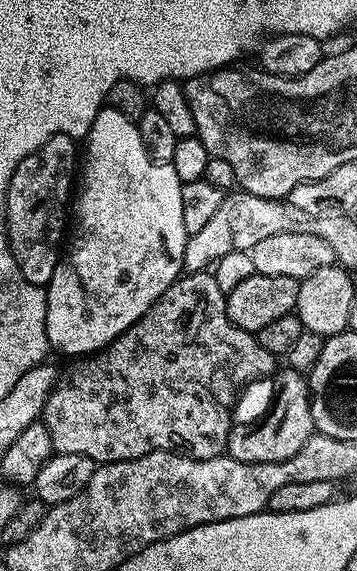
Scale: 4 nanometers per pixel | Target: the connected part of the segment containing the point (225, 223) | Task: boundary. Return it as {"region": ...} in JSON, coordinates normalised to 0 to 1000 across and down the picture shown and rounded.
{"region":[[[650,335],[636,340],[611,363],[611,370],[577,389],[566,405],[535,410],[515,441],[515,471],[527,478],[557,478],[580,473],[583,464],[639,450],[647,443],[706,438],[734,419],[756,419],[756,412],[779,412],[815,403],[821,375],[793,350],[759,345],[725,345],[709,338]]]}

